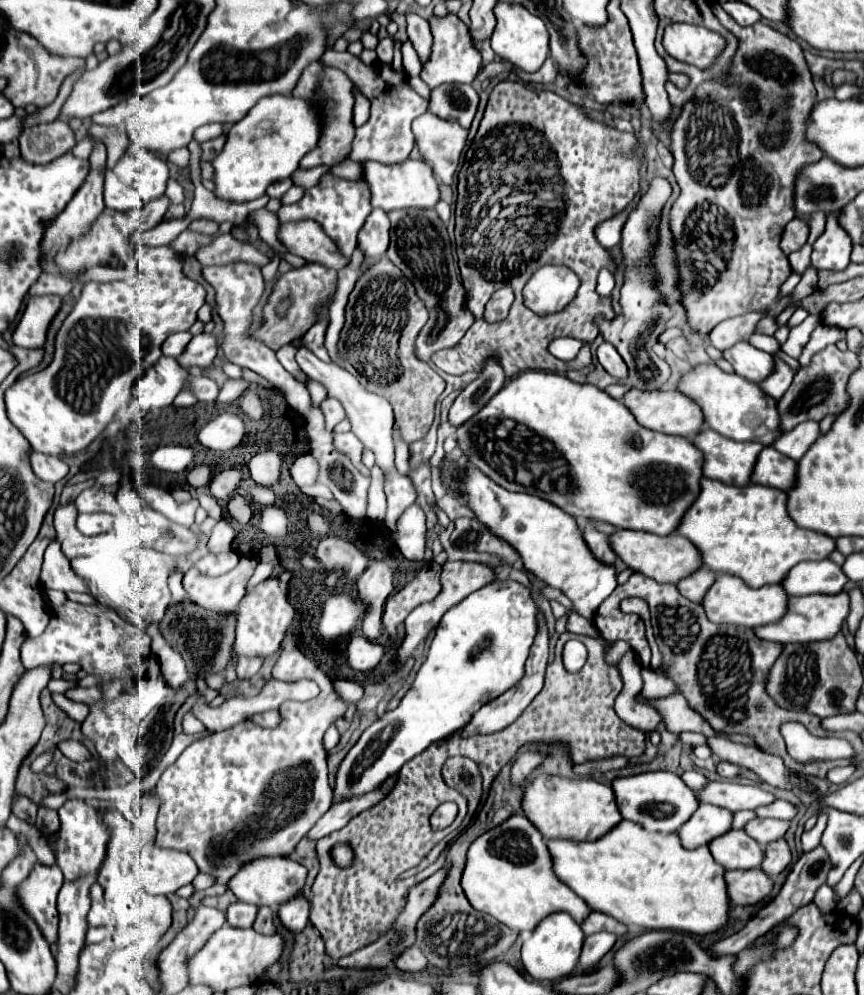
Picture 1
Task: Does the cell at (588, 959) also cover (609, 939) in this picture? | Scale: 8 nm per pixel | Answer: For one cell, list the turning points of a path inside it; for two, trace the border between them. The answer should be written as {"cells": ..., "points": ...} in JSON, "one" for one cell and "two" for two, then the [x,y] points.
{"cells":"one","points":[[598,949]]}

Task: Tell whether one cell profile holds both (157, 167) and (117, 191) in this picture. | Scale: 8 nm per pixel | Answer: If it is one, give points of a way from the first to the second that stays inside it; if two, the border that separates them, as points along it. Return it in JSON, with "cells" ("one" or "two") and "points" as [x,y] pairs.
{"cells":"two","points":[[106,170],[107,172],[113,172],[126,185],[135,188],[143,202]]}

